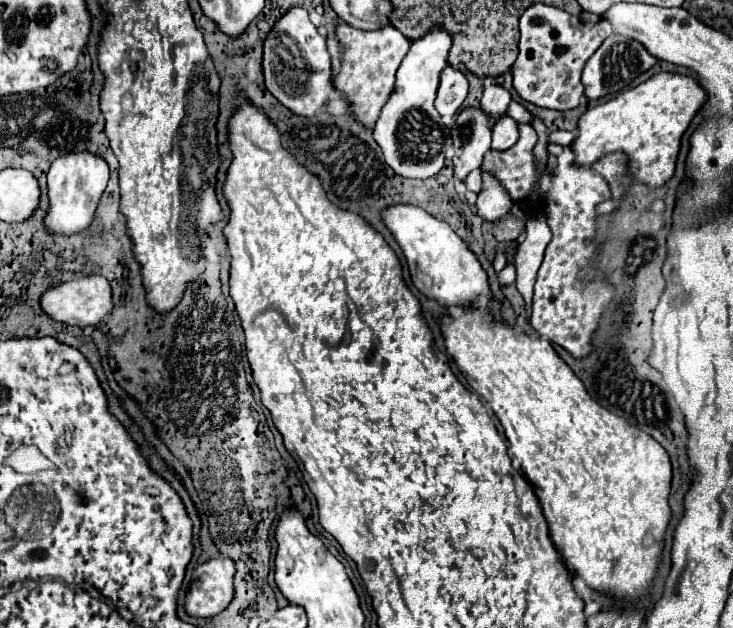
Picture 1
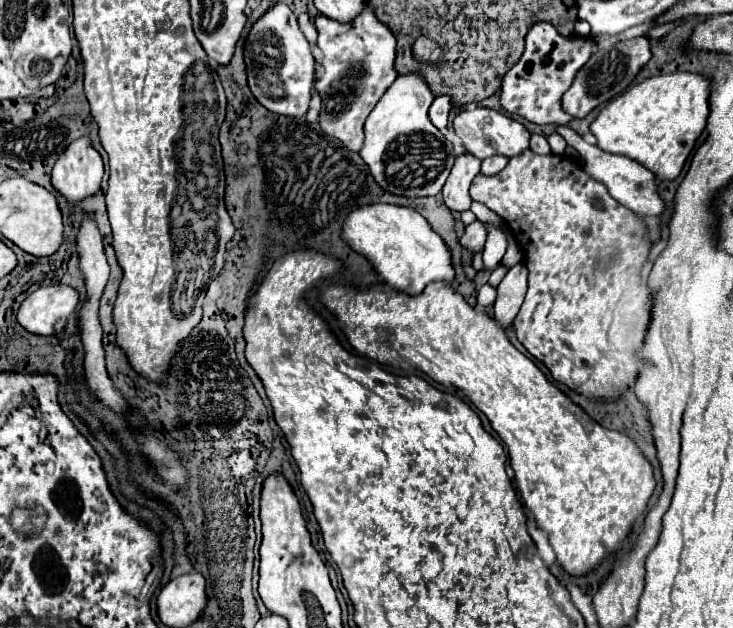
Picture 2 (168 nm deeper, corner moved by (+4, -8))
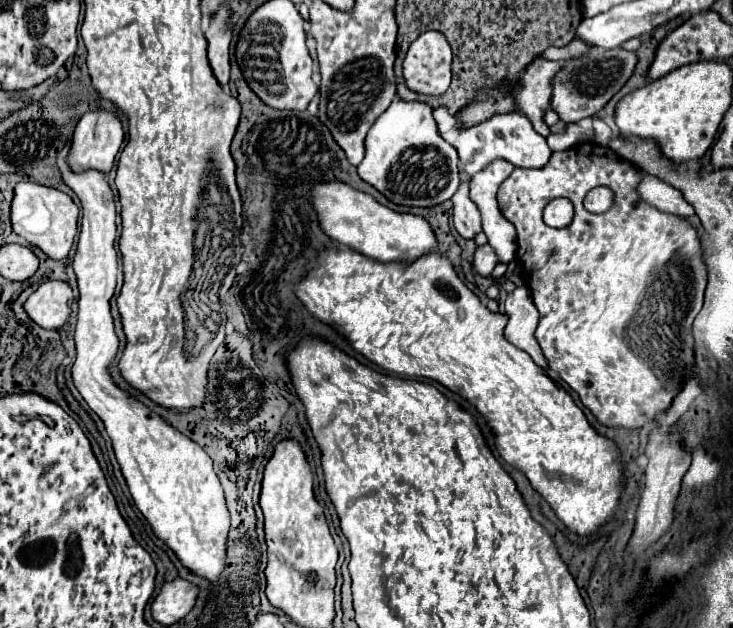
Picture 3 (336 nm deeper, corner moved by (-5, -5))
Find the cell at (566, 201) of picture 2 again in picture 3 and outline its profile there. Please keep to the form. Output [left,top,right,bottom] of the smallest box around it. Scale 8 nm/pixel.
[497,142,707,430]

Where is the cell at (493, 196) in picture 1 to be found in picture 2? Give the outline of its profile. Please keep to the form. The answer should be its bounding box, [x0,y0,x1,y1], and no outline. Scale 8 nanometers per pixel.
[460,221,486,253]

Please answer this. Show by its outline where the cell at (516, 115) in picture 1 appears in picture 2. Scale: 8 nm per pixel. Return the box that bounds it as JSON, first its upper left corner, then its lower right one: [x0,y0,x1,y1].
[530,135,550,155]

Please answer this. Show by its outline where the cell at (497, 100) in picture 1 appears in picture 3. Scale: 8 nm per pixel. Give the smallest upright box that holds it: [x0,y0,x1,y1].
[453,111,552,174]

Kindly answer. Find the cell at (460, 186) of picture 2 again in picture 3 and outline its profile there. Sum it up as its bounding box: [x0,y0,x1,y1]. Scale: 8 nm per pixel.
[451,182,483,240]

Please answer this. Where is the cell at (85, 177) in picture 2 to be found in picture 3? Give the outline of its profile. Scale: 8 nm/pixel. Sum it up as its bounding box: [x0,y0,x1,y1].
[69,110,125,174]

